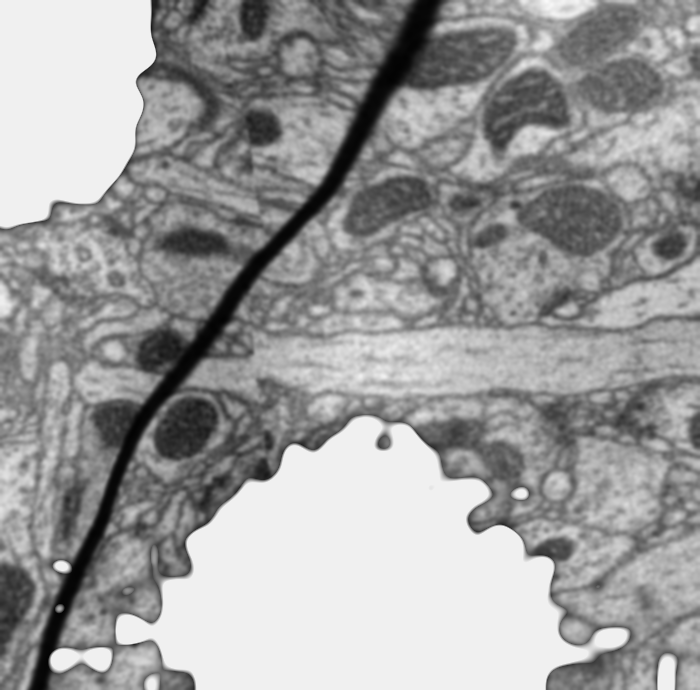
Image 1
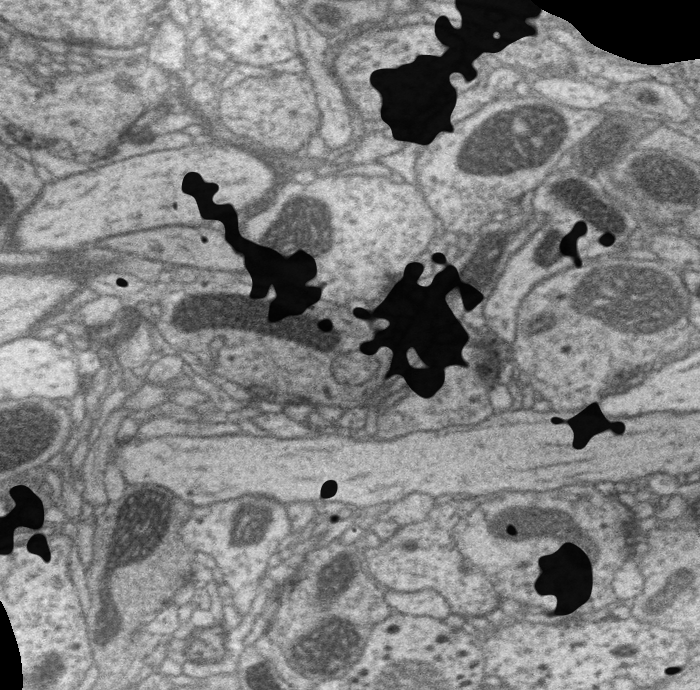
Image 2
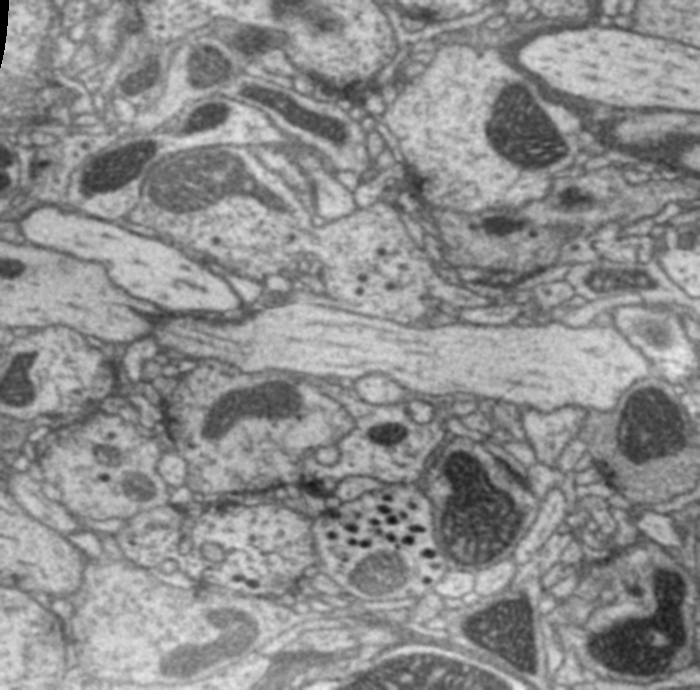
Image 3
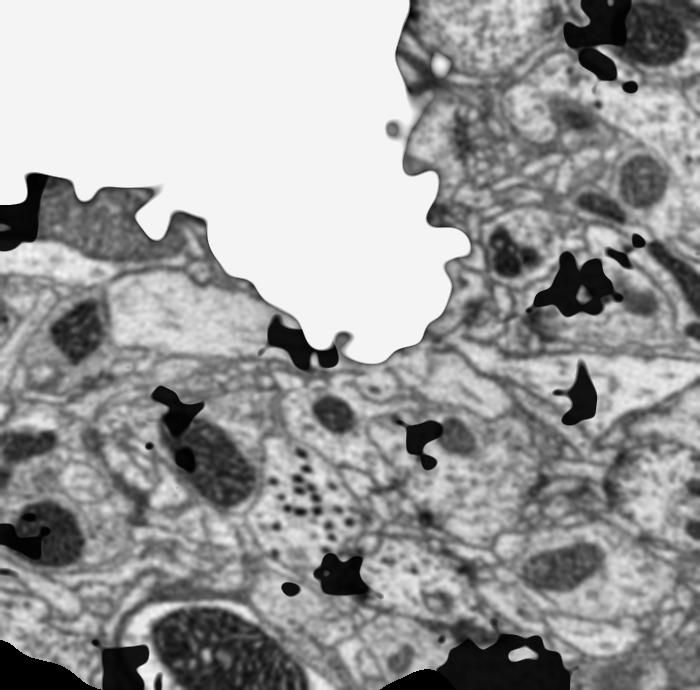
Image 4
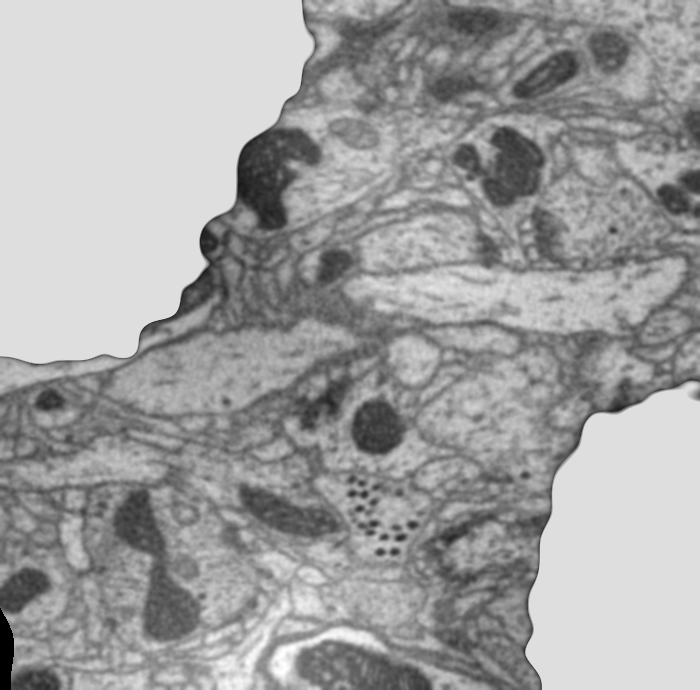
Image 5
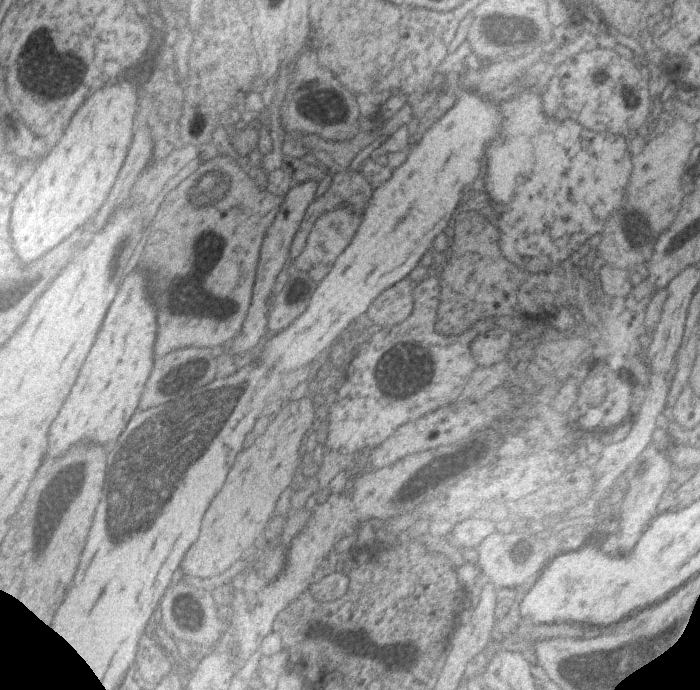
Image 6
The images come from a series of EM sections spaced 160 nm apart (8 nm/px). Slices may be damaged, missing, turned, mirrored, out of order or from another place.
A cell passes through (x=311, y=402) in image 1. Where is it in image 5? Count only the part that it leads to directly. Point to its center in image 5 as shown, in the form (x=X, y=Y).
(x=414, y=361)

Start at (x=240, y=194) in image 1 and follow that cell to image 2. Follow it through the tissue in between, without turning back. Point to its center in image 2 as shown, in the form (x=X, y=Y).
(x=192, y=246)

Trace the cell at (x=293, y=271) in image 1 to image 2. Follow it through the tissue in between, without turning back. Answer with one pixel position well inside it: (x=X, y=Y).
(x=352, y=369)

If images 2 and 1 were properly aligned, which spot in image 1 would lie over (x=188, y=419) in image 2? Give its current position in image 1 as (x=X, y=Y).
(x=158, y=347)

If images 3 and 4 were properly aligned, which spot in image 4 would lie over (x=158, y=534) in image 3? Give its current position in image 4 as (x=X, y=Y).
(x=511, y=609)

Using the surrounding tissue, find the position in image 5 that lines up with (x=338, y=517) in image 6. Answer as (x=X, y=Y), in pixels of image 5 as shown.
(x=238, y=476)

